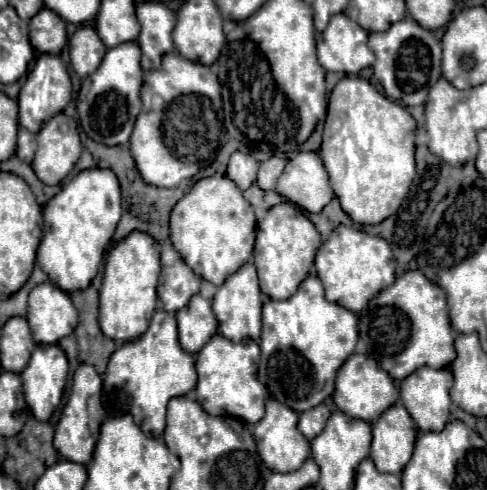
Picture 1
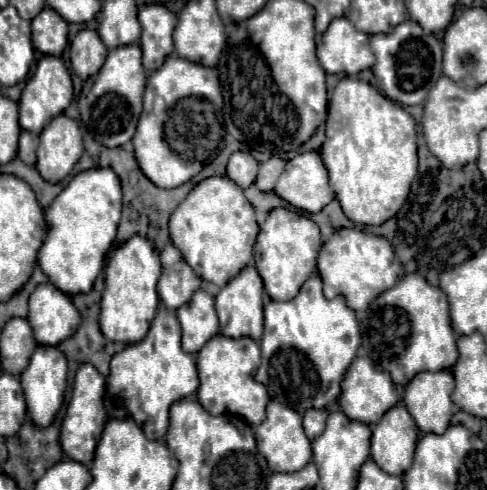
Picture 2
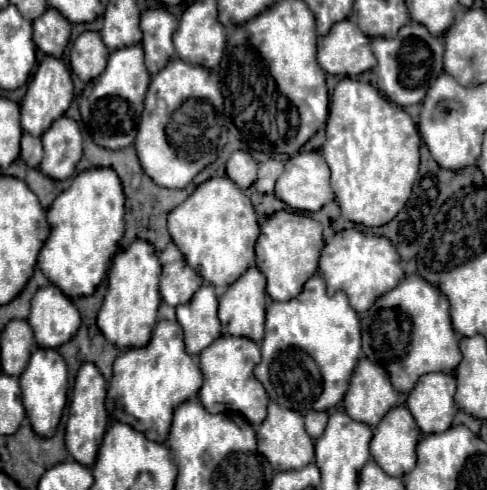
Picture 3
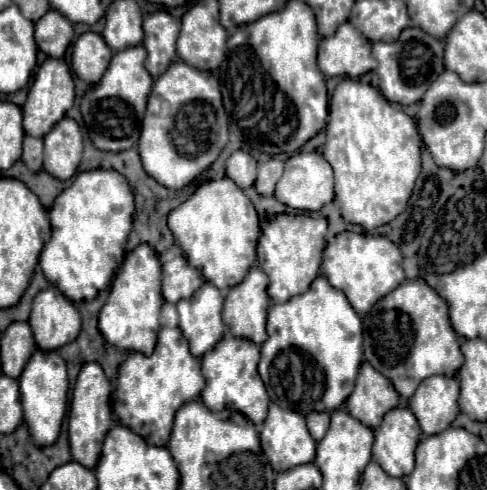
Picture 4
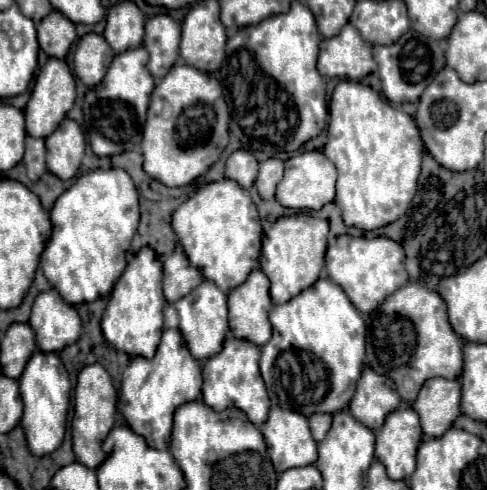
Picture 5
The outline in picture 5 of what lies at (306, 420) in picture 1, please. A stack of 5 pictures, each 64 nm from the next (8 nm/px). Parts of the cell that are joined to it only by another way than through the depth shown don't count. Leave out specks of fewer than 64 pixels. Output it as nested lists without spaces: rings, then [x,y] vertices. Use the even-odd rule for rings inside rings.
[[[316,414],[316,416],[310,416],[308,422],[310,422],[310,430],[312,430],[314,440],[320,442],[320,440],[324,440],[328,428],[332,426],[332,416],[328,416],[328,414]]]

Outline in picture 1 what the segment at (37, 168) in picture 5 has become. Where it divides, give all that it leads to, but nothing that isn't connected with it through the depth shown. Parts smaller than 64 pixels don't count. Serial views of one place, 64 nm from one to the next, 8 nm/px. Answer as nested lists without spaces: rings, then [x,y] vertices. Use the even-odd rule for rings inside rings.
[[[20,128],[18,130],[18,150],[16,150],[16,156],[20,160],[24,160],[26,164],[30,164],[34,152],[36,152],[36,134],[28,132],[26,128]]]

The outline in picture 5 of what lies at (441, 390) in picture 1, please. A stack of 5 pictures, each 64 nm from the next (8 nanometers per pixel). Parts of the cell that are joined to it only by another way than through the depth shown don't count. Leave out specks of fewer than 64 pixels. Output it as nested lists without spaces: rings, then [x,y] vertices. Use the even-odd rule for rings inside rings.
[[[430,378],[424,382],[412,408],[420,416],[422,430],[428,438],[442,436],[460,412],[460,380]]]

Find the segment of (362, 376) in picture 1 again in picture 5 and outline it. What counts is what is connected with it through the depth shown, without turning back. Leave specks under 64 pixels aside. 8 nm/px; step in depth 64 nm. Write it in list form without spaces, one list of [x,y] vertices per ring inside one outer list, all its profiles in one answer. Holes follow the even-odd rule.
[[[366,368],[356,386],[356,394],[348,406],[350,414],[368,426],[370,430],[380,430],[388,412],[400,406],[400,396],[396,390],[384,386],[384,378],[372,368]]]

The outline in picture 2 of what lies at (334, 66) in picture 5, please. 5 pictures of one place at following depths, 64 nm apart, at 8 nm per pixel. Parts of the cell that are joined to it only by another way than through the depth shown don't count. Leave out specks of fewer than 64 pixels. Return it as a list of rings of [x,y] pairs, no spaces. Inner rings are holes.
[[[348,18],[332,20],[320,38],[318,62],[328,74],[356,76],[358,72],[372,68],[374,54],[368,46],[368,34],[364,36],[364,32],[360,32]]]

